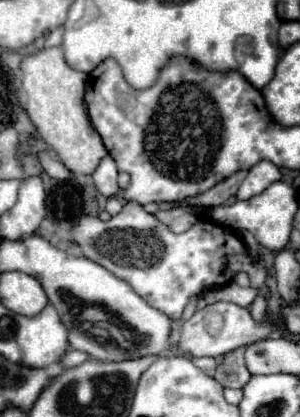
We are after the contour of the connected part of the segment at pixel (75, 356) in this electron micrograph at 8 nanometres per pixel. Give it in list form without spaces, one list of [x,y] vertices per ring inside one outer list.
[[[69,349],[69,351],[61,357],[59,367],[65,369],[65,365],[81,365],[81,361],[87,361],[87,359],[89,359],[87,353],[83,353],[83,351],[75,351],[75,349]]]

